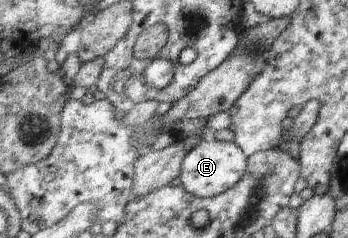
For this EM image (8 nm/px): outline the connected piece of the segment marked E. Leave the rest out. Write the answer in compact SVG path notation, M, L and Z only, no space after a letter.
M218 140L201 142L184 158L181 177L182 185L199 198L213 198L231 190L244 177L249 157L234 142Z

